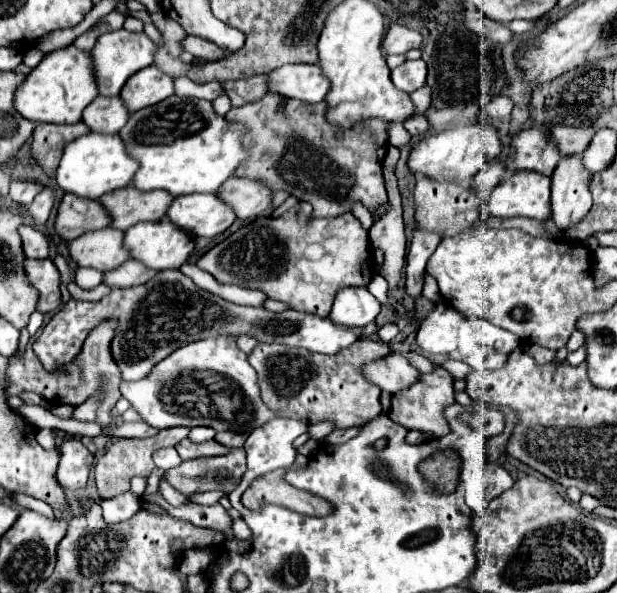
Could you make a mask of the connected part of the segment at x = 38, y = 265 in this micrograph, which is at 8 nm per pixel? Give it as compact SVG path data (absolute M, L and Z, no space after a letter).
M26 259L24 261L30 283L40 291L38 311L48 313L60 307L60 273L52 259Z

